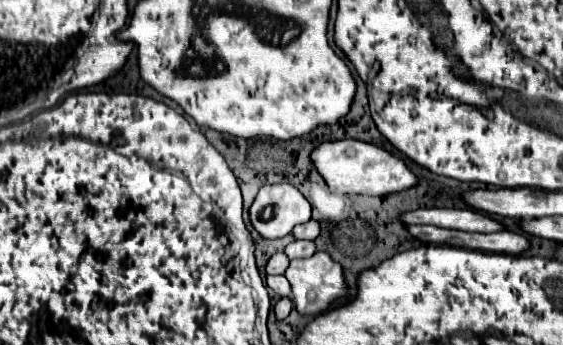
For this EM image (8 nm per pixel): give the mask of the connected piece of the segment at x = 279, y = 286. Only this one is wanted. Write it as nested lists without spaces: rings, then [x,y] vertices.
[[[267,275],[267,285],[269,285],[269,289],[273,289],[281,297],[291,295],[291,285],[283,275]]]

